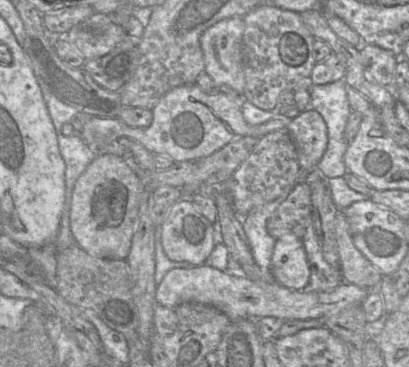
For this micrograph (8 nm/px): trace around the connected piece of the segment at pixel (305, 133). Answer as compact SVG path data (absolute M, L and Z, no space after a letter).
M312 109L302 111L289 120L286 131L296 145L301 171L316 169L328 144L327 125L321 114Z

